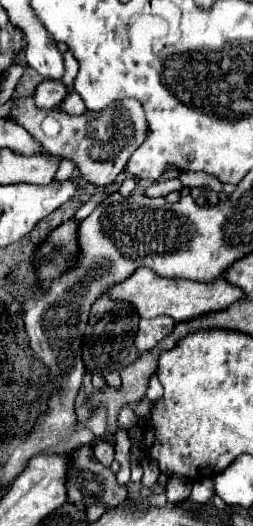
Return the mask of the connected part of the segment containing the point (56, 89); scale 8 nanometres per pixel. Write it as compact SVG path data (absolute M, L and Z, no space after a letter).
M43 80L35 94L33 94L33 100L35 100L35 106L37 108L43 108L43 110L51 110L51 108L57 108L61 104L61 100L67 96L67 88L63 86L63 82L53 82L53 80Z

